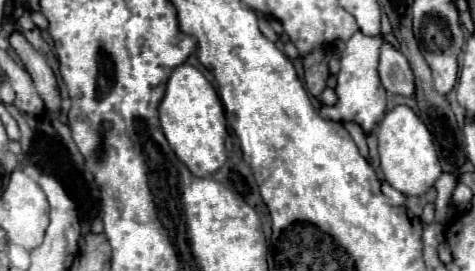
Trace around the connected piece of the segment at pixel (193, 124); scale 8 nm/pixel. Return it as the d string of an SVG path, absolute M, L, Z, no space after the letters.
M182 64L174 68L172 76L166 82L166 94L158 110L160 110L162 130L172 150L194 176L210 176L226 162L224 106L214 86L206 80L206 76L198 68L190 64Z

